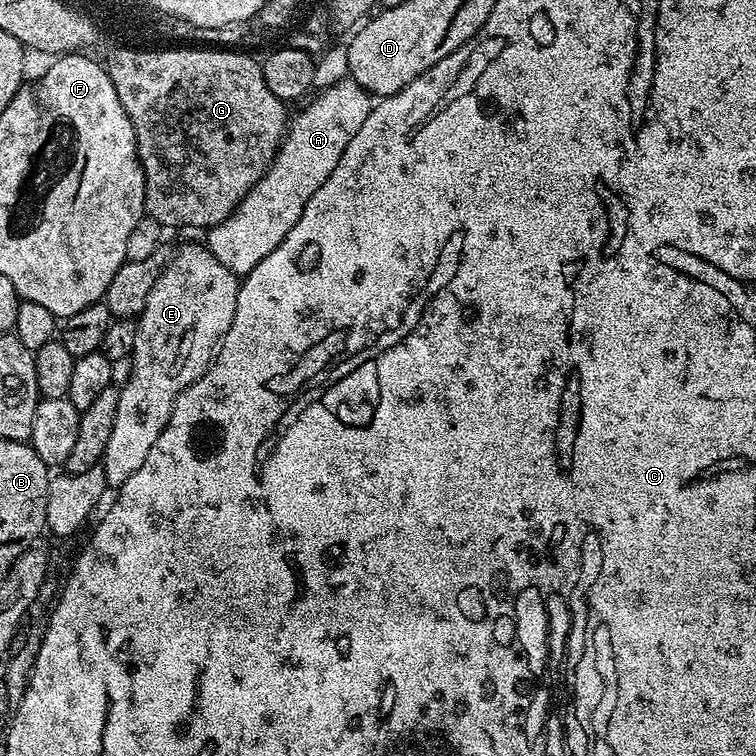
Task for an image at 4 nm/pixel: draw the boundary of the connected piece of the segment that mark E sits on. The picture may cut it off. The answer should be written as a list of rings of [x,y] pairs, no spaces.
[[[203,243],[184,244],[175,253],[160,272],[154,282],[154,290],[146,298],[146,306],[136,320],[134,334],[134,350],[130,357],[132,373],[125,384],[119,385],[117,412],[114,414],[114,426],[110,433],[110,442],[106,445],[103,456],[105,482],[112,490],[119,489],[121,484],[146,462],[146,454],[150,454],[150,446],[158,442],[158,434],[166,426],[172,413],[174,402],[182,390],[189,388],[212,365],[212,358],[226,330],[230,330],[230,322],[234,322],[234,306],[238,306],[238,290],[240,280],[233,272],[226,270],[218,258]]]

